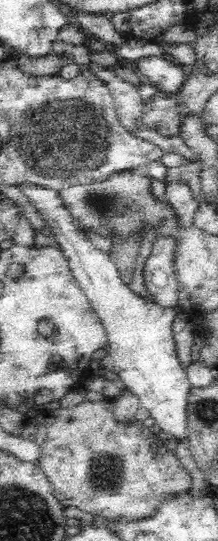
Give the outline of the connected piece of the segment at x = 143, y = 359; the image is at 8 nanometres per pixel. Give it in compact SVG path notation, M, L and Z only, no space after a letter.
M25 182L16 185L27 197L37 215L45 221L53 241L59 245L64 260L85 294L85 298L97 312L108 337L109 368L118 375L118 383L140 399L140 407L150 412L150 421L157 430L169 433L171 438L187 443L186 421L191 382L179 360L172 309L165 309L155 300L135 293L125 282L110 255L99 251L85 235L80 223L69 212L58 189Z

